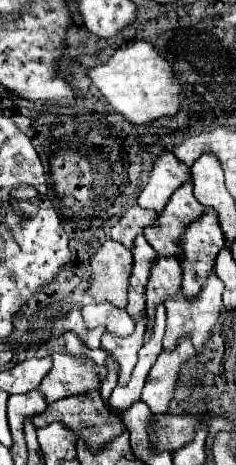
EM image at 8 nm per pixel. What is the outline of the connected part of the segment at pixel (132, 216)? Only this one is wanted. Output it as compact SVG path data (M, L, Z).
M140 205L130 207L120 219L118 223L112 227L112 235L116 241L120 241L124 247L130 249L134 237L138 233L142 233L142 229L146 225L150 225L150 221L154 221L154 211L152 209L144 209Z

